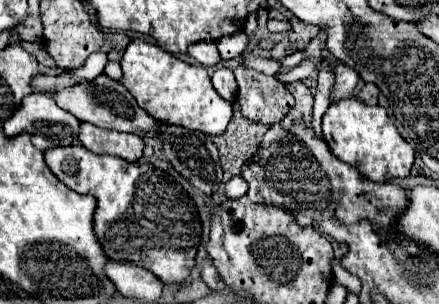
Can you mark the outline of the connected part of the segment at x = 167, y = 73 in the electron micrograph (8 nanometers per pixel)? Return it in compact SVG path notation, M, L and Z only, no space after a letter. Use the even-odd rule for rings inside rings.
M132 40L128 44L120 64L124 72L122 84L152 118L212 136L226 132L226 126L232 120L232 102L224 100L214 90L204 66L188 64L164 52L160 46L146 44L142 40Z

